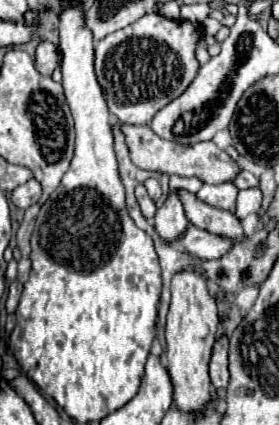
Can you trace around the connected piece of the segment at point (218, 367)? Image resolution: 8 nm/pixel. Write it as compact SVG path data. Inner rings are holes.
M221 335L213 345L211 361L209 361L209 375L211 375L211 383L215 389L227 387L227 383L229 383L227 365L229 365L229 361L227 361L227 337Z

